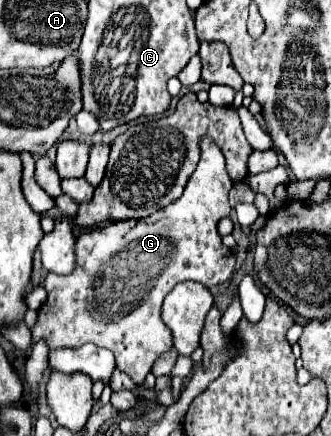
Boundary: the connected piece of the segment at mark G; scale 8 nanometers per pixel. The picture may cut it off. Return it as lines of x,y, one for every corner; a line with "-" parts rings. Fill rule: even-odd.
201,140
201,160
191,174
183,196
159,212
153,212
147,218
139,220
123,220
109,222
105,226
97,226
89,232
83,232
77,238
77,256
79,268
67,276
49,272
45,276
47,300
39,308
39,318
33,332
33,342
45,338
49,348
79,348
87,342
109,348
115,354
117,368
123,370
137,386
143,384
145,376
151,372
153,362
167,350
173,348
171,330
165,326
161,318
163,298
175,288
175,284
185,280
195,280
213,288
217,284
227,282
235,274
235,256
231,250
223,246
221,236
217,232
217,222
229,216
229,190
231,178
225,170
223,152
211,140

